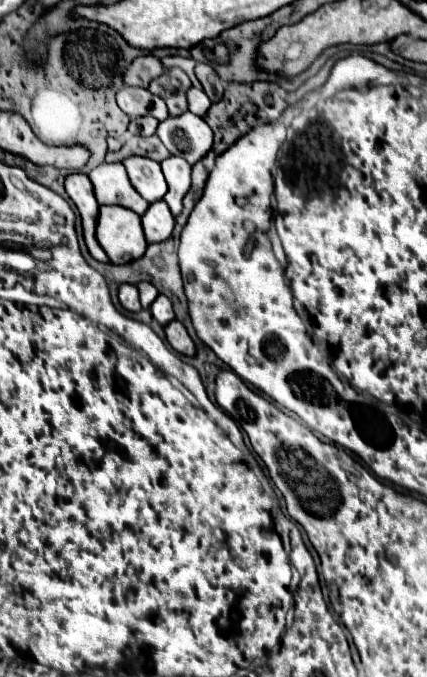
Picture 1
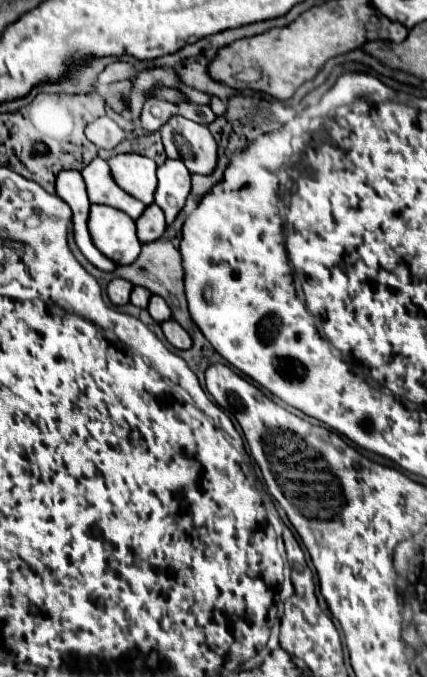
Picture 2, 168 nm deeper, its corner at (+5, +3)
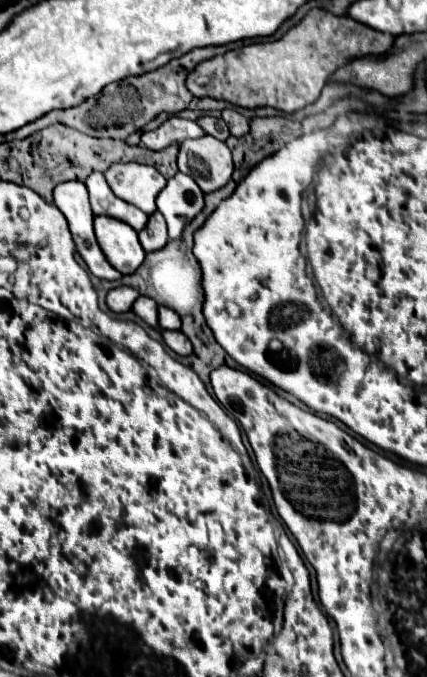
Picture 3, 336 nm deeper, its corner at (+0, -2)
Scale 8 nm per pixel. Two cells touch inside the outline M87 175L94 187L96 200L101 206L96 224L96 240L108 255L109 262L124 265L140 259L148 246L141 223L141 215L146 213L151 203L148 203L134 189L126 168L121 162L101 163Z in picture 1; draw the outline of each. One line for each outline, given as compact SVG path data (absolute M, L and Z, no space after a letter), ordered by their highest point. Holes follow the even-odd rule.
M121 162L101 163L87 175L100 206L127 207L137 215L144 215L151 205L134 189Z
M122 206L99 208L96 240L108 255L109 262L116 265L140 259L148 246L141 215Z

